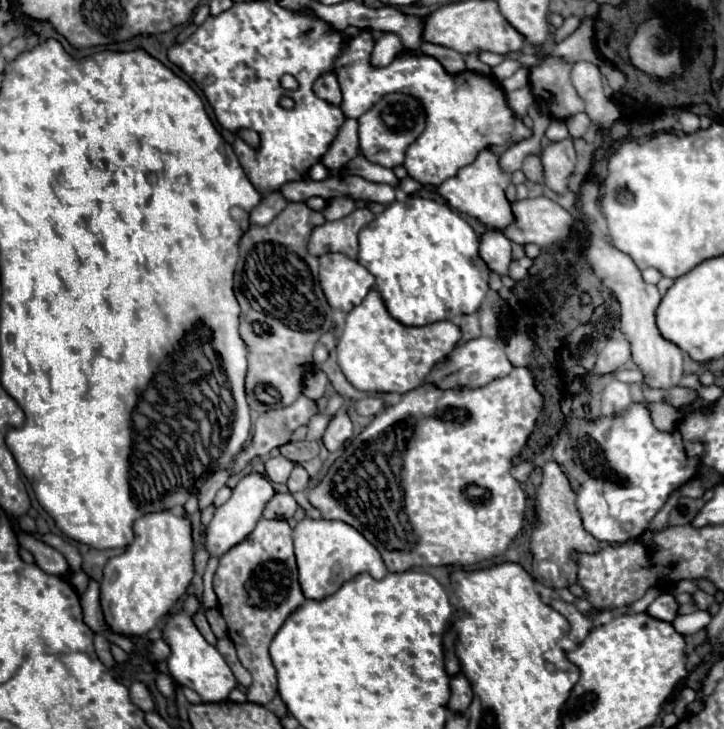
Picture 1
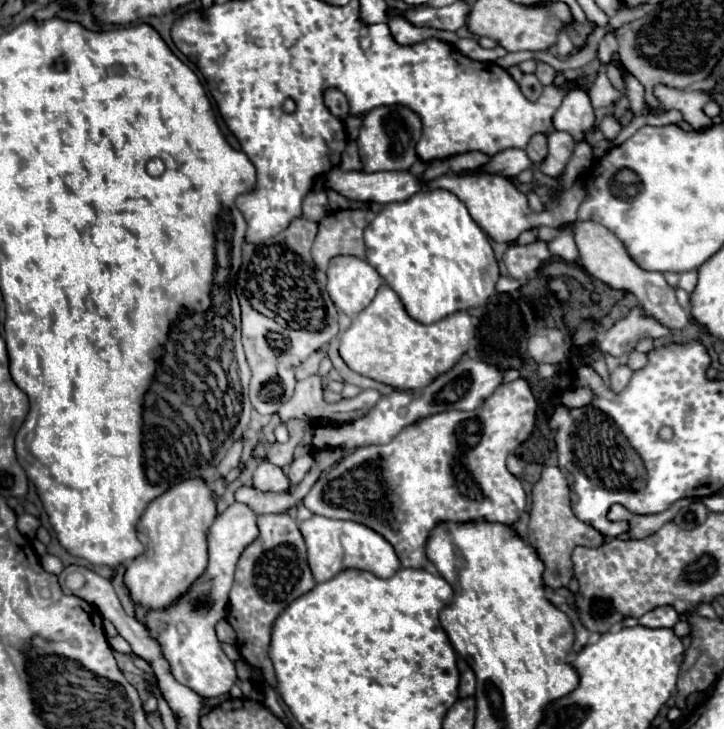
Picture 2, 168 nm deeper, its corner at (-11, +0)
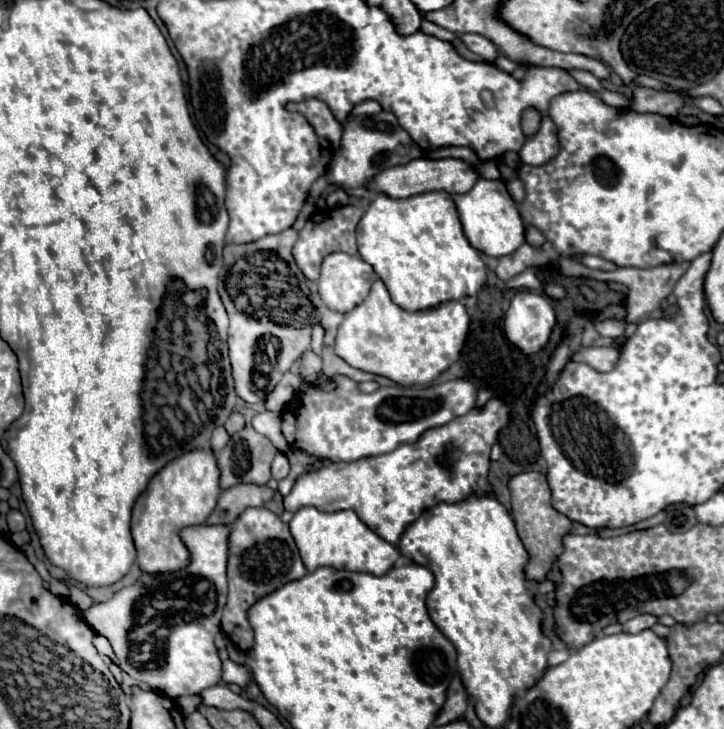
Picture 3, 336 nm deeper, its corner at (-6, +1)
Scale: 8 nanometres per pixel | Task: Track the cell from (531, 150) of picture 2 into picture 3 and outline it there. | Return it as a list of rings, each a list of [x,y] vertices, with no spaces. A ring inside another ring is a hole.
[[[527,108],[527,110],[523,112],[523,120],[521,120],[521,126],[523,126],[525,136],[533,136],[533,134],[539,130],[539,124],[541,124],[541,114],[539,114],[539,110]]]

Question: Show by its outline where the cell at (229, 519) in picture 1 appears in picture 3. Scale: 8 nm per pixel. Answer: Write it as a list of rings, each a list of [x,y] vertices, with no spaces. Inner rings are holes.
[[[191,526],[181,530],[181,540],[189,550],[189,564],[175,574],[141,574],[133,586],[121,588],[111,600],[103,604],[93,604],[87,614],[87,624],[105,636],[115,656],[119,658],[119,668],[127,672],[133,680],[145,682],[155,692],[163,692],[169,698],[179,698],[187,694],[199,694],[221,680],[221,660],[213,644],[215,634],[221,630],[221,612],[227,602],[227,526]]]

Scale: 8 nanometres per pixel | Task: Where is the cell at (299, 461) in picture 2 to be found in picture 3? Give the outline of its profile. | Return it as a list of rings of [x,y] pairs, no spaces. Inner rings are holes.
[[[277,452],[273,458],[273,464],[271,464],[271,476],[275,480],[283,480],[287,474],[289,474],[289,462],[283,452]]]

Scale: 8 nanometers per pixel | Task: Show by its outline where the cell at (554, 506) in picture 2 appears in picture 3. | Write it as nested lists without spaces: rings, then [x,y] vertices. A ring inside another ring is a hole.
[[[523,472],[509,480],[509,492],[511,492],[511,508],[513,508],[513,520],[519,532],[519,538],[529,554],[529,562],[525,566],[525,576],[529,580],[545,580],[547,572],[551,570],[557,556],[563,552],[563,536],[571,530],[571,520],[557,512],[551,504],[551,490],[547,484],[547,478],[541,472]]]

